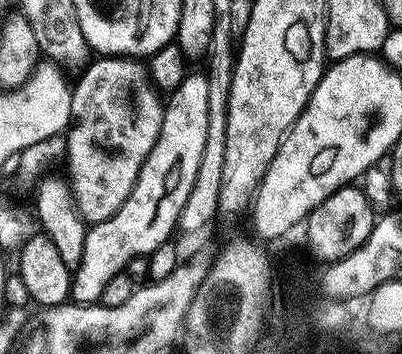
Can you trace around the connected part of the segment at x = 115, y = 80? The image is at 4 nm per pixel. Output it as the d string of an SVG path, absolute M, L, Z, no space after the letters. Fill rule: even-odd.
M106 55L94 59L82 73L82 78L72 85L72 124L65 134L65 158L70 159L68 179L74 190L78 214L87 226L104 223L126 202L132 187L138 182L138 173L144 167L160 127L164 123L164 105L150 80L149 68L141 60L125 55Z

